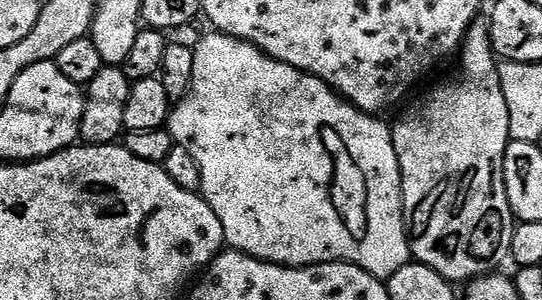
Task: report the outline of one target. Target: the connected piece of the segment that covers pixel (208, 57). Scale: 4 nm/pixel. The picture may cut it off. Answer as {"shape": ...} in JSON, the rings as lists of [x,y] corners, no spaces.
{"shape":[[[210,32],[199,43],[194,43],[193,49],[193,80],[189,92],[180,102],[174,103],[171,117],[167,119],[166,129],[171,132],[171,139],[175,145],[185,148],[185,152],[189,152],[189,156],[193,156],[193,160],[197,160],[197,168],[201,168],[201,197],[209,204],[209,208],[213,208],[213,212],[217,212],[217,220],[221,220],[221,228],[223,229],[224,243],[230,249],[239,250],[242,254],[248,254],[254,258],[259,258],[263,262],[275,262],[279,266],[316,266],[322,262],[352,262],[355,266],[360,266],[365,272],[369,272],[373,277],[380,280],[386,280],[393,276],[393,272],[397,272],[402,266],[412,261],[411,244],[407,241],[407,225],[403,223],[403,177],[401,176],[401,168],[397,160],[397,152],[393,148],[393,140],[391,139],[391,126],[383,123],[382,117],[374,114],[367,114],[364,110],[357,109],[350,102],[339,97],[331,87],[327,86],[319,78],[314,78],[311,74],[305,74],[302,70],[293,68],[289,64],[279,62],[276,58],[270,58],[263,51],[256,48],[252,42],[242,42],[240,38],[232,38],[229,34],[221,34],[218,32]]]}

